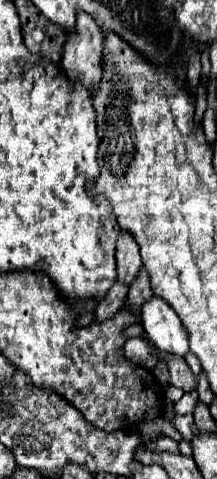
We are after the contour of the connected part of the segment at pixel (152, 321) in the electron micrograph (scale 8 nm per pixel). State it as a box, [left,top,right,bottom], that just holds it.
[141,295,189,357]

